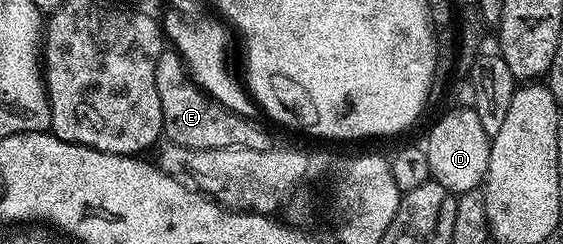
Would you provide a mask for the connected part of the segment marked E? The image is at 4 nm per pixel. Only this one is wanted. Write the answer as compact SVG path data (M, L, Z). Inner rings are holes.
M174 48L163 49L160 60L156 60L156 92L160 92L162 109L162 128L165 137L175 146L196 148L197 150L215 150L216 148L252 148L253 150L271 149L270 134L257 121L238 115L234 111L214 101L193 81L187 73L185 62Z

